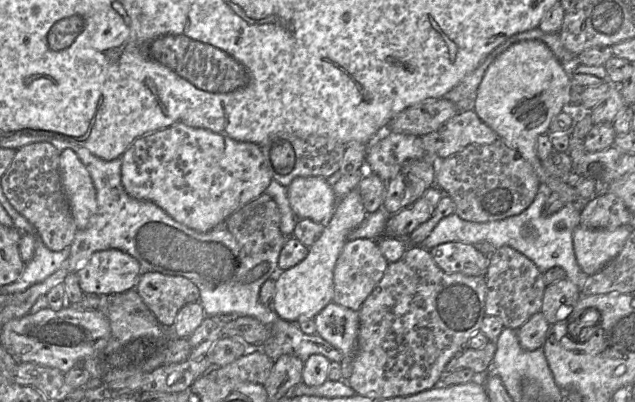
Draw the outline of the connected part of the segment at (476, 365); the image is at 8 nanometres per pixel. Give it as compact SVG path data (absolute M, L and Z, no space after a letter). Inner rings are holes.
M489 341L481 349L466 348L453 357L445 366L445 374L458 369L471 369L476 376L489 374L497 346L495 342Z

